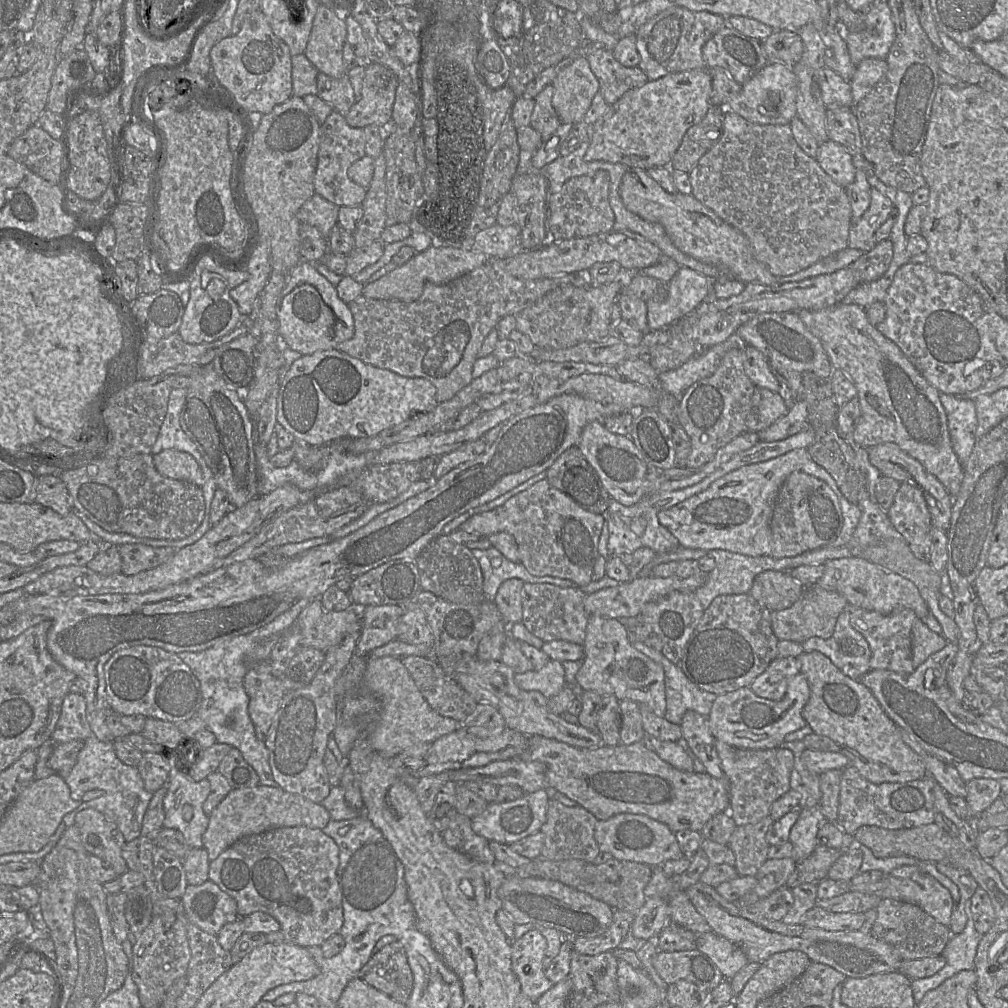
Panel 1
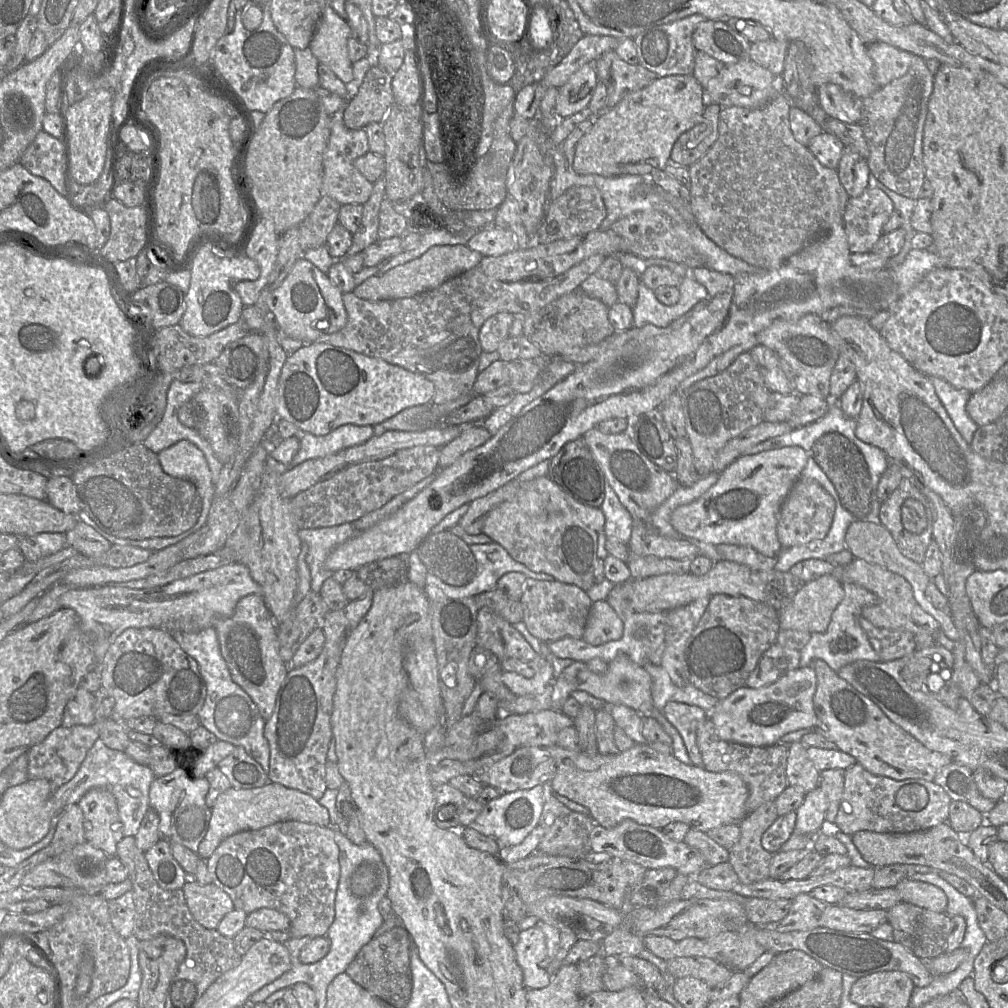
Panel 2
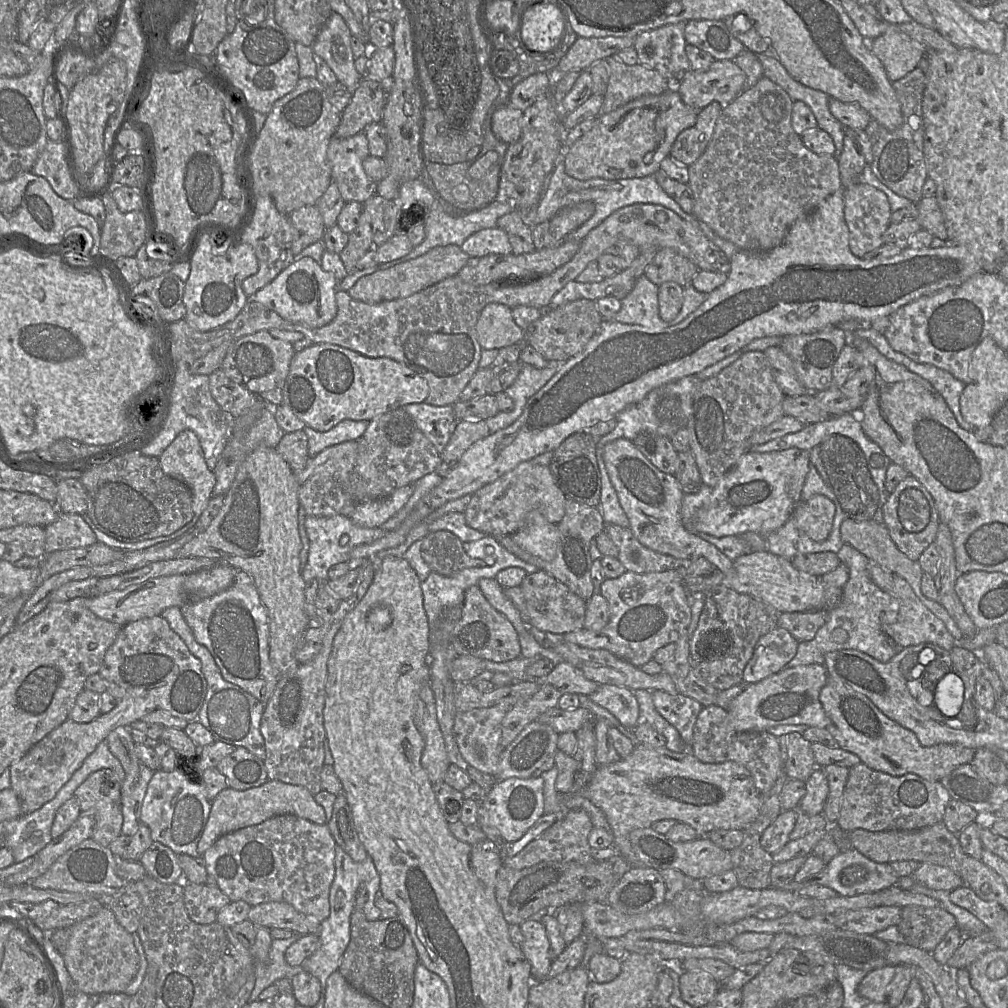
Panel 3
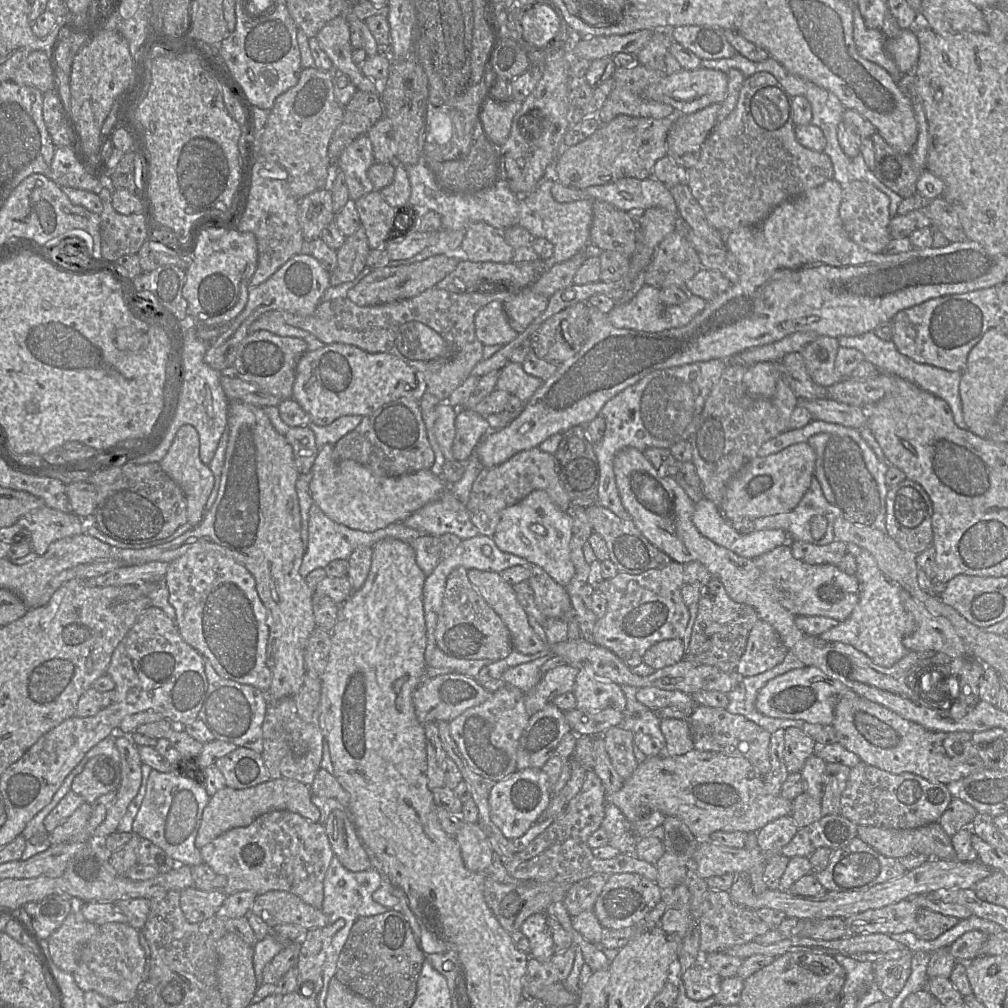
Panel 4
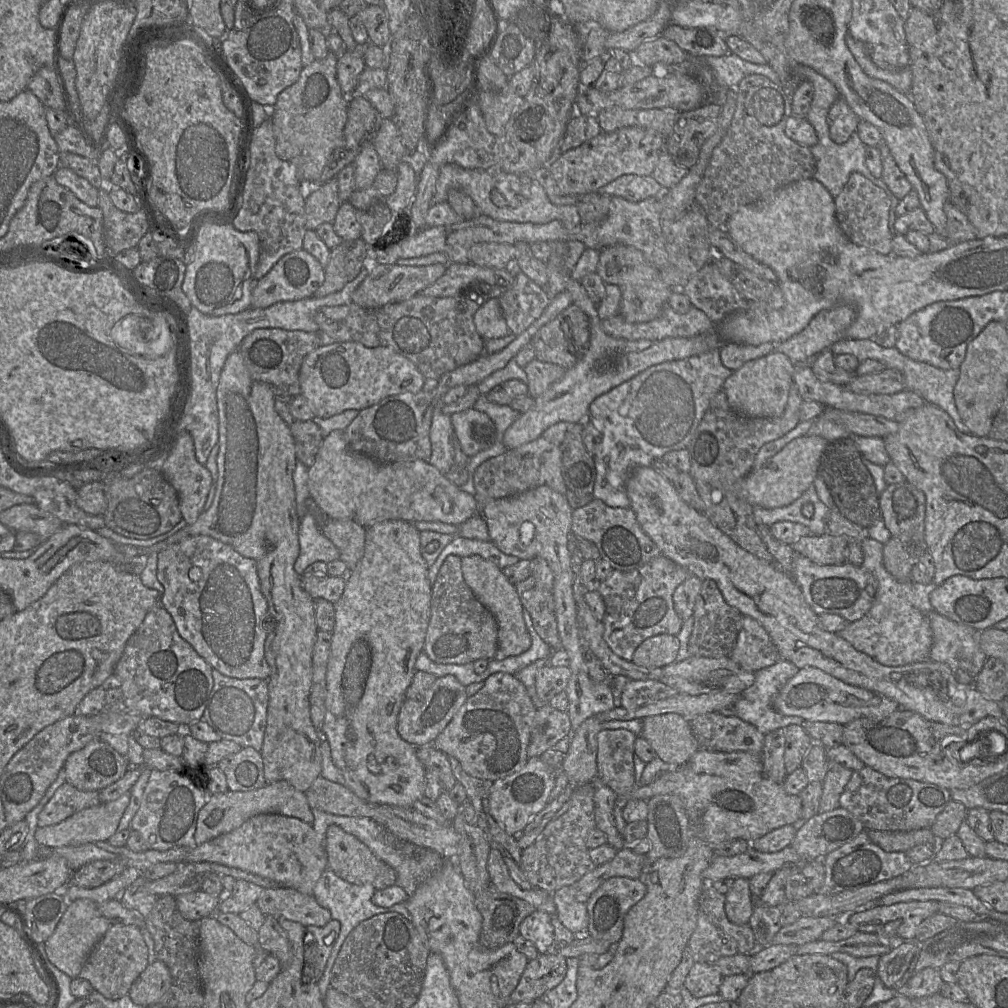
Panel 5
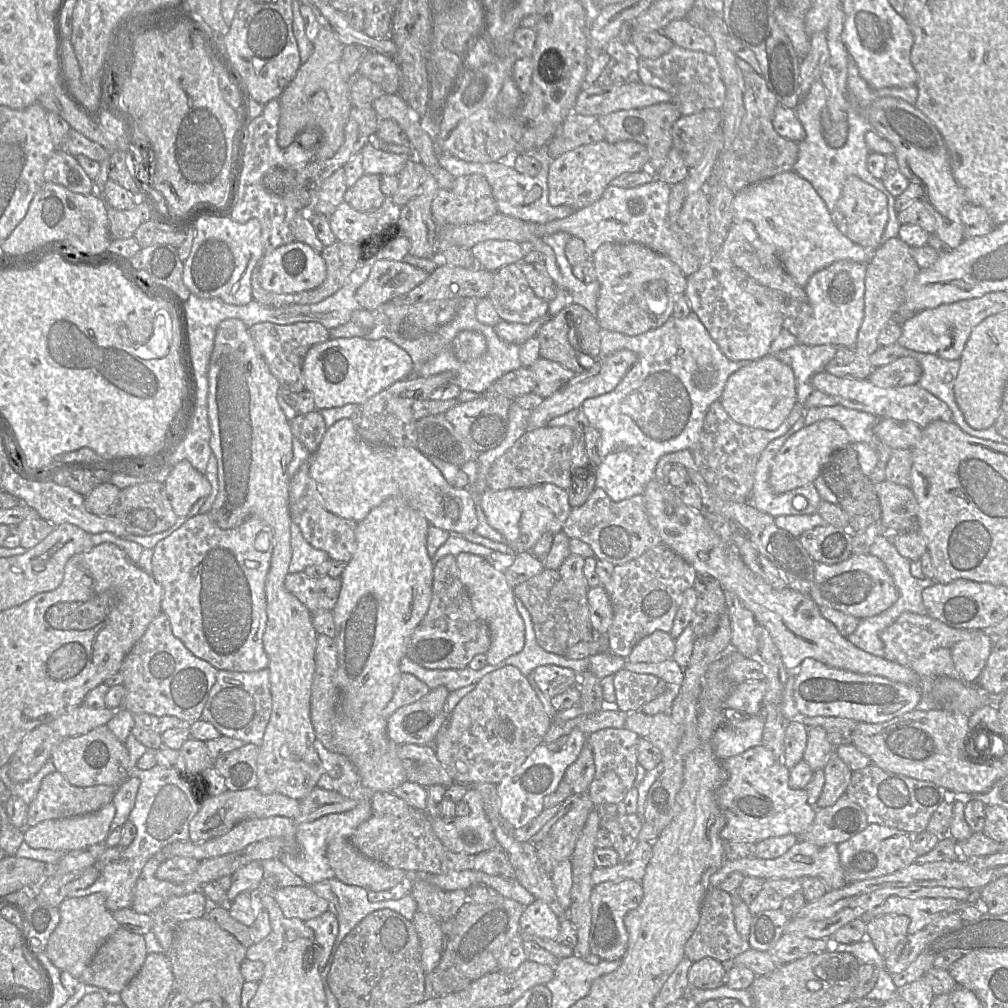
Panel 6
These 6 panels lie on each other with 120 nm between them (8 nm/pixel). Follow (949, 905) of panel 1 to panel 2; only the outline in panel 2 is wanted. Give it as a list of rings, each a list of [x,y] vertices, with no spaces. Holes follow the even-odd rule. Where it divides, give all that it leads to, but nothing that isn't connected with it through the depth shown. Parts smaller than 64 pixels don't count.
[[[909,877],[902,879],[897,885],[902,902],[910,903],[937,913],[946,912],[948,899],[943,890],[937,886],[915,881]]]

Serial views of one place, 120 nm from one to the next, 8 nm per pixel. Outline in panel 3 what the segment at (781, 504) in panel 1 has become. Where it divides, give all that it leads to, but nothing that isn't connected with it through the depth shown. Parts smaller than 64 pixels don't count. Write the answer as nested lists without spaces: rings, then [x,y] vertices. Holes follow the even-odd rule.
[[[814,495],[806,501],[799,501],[792,512],[799,530],[805,533],[810,539],[816,542],[824,541],[830,534],[835,515],[834,503],[823,495]]]

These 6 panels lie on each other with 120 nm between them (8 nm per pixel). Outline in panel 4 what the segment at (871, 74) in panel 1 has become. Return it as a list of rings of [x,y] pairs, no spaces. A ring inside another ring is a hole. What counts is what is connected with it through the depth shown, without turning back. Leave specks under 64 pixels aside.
[[[915,27],[902,30],[896,37],[887,39],[885,48],[901,75],[914,71],[920,51]]]

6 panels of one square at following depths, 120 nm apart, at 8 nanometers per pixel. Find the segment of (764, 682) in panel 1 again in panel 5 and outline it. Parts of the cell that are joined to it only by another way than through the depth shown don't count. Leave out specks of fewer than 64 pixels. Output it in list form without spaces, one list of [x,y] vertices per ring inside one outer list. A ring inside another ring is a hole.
[[[742,616],[737,642],[730,657],[751,672],[771,666],[781,658],[767,631],[749,616]]]

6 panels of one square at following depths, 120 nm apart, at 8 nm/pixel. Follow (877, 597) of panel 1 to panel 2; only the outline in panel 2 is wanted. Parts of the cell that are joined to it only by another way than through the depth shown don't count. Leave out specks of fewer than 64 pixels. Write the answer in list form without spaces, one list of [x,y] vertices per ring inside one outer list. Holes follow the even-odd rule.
[[[854,559],[849,564],[837,568],[834,574],[840,579],[842,584],[846,582],[855,583],[878,596],[879,603],[866,606],[862,610],[862,616],[874,626],[886,629],[907,630],[914,635],[929,634],[934,637],[940,629],[937,620],[918,604],[913,595],[912,586],[901,575],[863,559]]]

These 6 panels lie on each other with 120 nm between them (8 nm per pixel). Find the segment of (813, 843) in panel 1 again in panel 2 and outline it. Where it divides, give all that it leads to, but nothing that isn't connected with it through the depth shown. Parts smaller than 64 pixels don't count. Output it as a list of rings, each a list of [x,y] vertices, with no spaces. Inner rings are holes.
[[[819,785],[807,792],[803,803],[796,810],[795,834],[814,837],[821,829],[828,808],[828,798]]]

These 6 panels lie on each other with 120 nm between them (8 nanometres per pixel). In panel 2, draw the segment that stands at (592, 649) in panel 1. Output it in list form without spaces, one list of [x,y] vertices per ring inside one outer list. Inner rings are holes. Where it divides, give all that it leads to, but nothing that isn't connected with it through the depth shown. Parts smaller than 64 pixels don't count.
[[[605,600],[592,603],[582,639],[592,646],[619,640],[624,625],[614,609]],[[620,654],[609,662],[607,670],[603,674],[594,673],[585,662],[574,661],[554,680],[552,708],[550,710],[561,711],[564,702],[573,691],[585,691],[604,701],[605,705],[625,705],[642,716],[651,717],[651,711],[654,709],[651,686],[651,677],[644,666],[634,663],[625,654]]]

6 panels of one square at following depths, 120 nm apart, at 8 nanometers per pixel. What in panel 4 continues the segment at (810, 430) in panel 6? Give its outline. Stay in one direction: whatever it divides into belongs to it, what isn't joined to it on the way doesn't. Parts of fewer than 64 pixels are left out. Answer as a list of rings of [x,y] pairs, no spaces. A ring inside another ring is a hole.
[[[808,442],[790,445],[766,457],[756,456],[728,483],[721,511],[728,521],[773,516],[794,509],[810,487],[816,454]]]

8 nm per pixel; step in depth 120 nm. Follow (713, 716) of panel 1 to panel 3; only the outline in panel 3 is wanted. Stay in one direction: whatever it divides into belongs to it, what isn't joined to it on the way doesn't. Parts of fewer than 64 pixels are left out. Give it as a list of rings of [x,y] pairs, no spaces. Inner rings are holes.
[[[810,664],[784,669],[757,683],[748,684],[729,704],[727,712],[731,720],[731,726],[737,731],[768,731],[769,728],[778,725],[799,725],[808,727],[827,728],[829,718],[826,715],[819,700],[820,691],[828,680],[828,674],[824,665]]]

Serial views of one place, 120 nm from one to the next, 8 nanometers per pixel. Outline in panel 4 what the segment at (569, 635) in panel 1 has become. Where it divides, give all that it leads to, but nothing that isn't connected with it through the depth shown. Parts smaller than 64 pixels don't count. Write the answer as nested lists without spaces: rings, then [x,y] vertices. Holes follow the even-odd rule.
[[[532,565],[527,581],[534,592],[535,603],[546,619],[575,617],[566,587],[558,584],[543,568]]]

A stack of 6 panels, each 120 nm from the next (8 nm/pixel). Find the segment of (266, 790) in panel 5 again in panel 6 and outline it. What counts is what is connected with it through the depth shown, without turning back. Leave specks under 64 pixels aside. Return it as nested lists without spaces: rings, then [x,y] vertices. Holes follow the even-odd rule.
[[[257,788],[239,791],[226,789],[217,796],[206,796],[189,824],[189,840],[202,843],[229,832],[240,821],[251,818],[282,816],[294,819],[300,813],[299,802],[280,793],[262,794]]]

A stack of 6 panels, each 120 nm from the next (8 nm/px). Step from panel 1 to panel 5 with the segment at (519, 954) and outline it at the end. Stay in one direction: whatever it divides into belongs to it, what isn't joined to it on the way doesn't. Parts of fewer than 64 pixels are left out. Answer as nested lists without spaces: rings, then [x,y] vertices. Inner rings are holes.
[[[535,910],[520,924],[520,936],[531,941],[540,954],[554,950],[554,927],[552,916]]]

